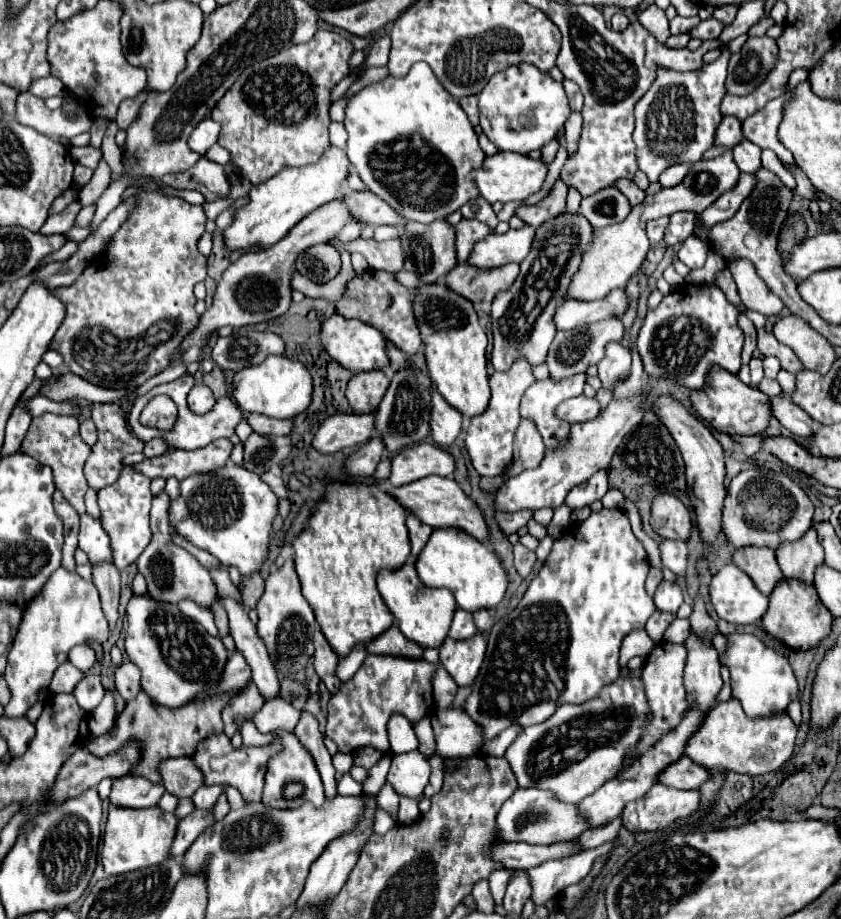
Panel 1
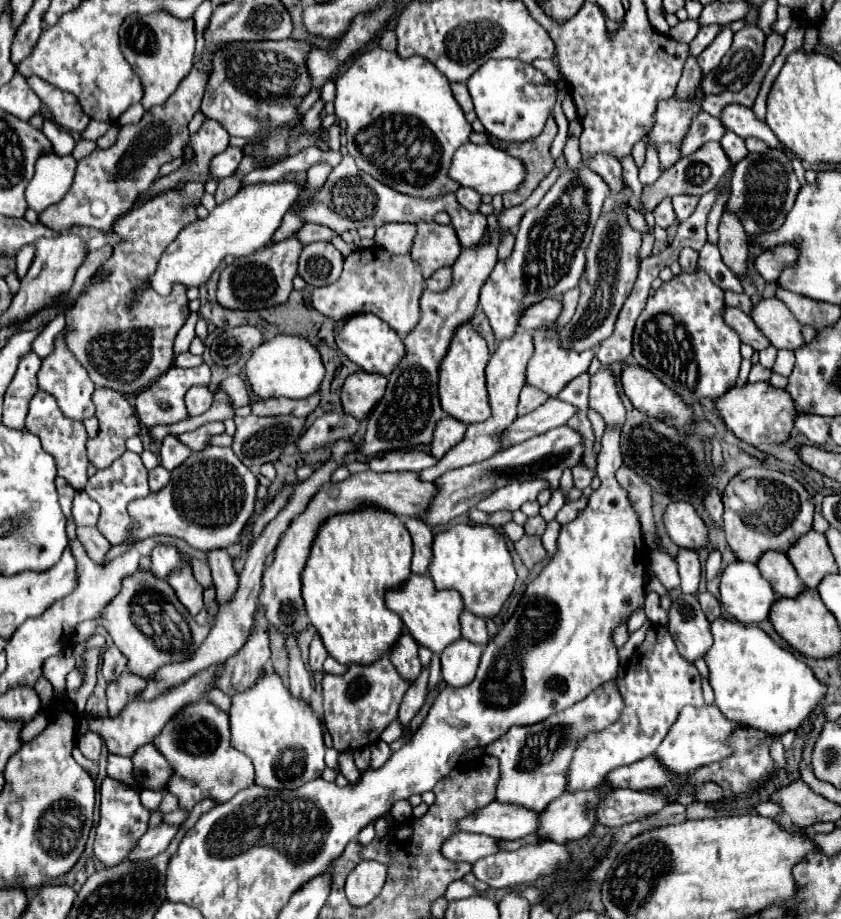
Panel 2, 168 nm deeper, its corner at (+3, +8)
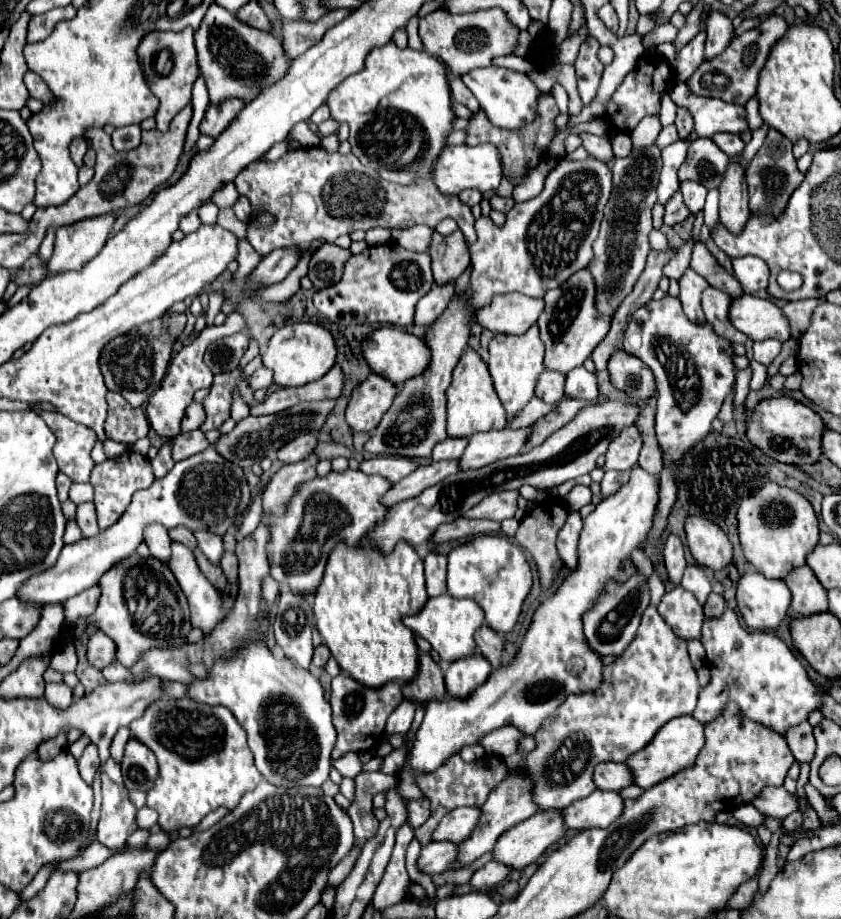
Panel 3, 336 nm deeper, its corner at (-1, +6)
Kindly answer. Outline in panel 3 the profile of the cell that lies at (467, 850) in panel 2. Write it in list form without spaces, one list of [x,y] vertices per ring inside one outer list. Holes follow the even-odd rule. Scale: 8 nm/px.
[[[430,842],[422,848],[418,858],[418,868],[424,874],[436,874],[448,870],[458,860],[458,844],[456,842]]]

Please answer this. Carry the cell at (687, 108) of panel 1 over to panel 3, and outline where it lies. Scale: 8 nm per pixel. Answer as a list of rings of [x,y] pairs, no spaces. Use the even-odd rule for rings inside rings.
[[[710,12],[710,16],[706,18],[706,32],[708,32],[706,60],[712,60],[720,56],[726,50],[726,46],[732,42],[734,26],[732,26],[732,20],[726,18],[724,14]]]

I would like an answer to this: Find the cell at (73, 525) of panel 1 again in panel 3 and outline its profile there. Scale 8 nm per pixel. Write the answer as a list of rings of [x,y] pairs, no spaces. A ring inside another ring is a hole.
[[[60,472],[56,484],[58,484],[58,498],[60,498],[60,502],[66,502],[66,500],[68,500],[68,490],[70,490],[70,486],[72,486],[72,480],[70,480],[66,474]]]

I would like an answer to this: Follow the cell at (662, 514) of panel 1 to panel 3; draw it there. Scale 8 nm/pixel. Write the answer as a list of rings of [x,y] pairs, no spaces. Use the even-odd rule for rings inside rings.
[[[688,516],[684,530],[690,554],[700,566],[720,570],[726,564],[730,564],[732,544],[724,530],[720,530],[720,526],[700,516]]]

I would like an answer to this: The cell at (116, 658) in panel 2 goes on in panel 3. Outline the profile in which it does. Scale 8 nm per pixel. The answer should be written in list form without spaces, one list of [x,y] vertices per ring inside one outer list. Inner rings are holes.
[[[104,632],[92,634],[88,640],[88,660],[94,668],[104,670],[116,660],[116,644]]]

